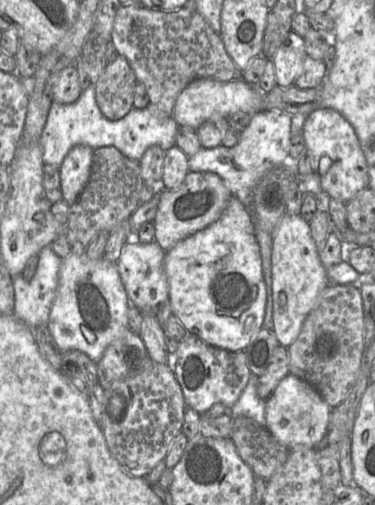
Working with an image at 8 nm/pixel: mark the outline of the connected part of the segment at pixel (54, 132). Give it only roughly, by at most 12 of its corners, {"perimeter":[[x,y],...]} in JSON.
{"perimeter":[[90,83],[52,102],[39,144],[58,168],[77,145],[113,146],[140,162],[176,146],[177,127],[152,104],[107,119]]}

